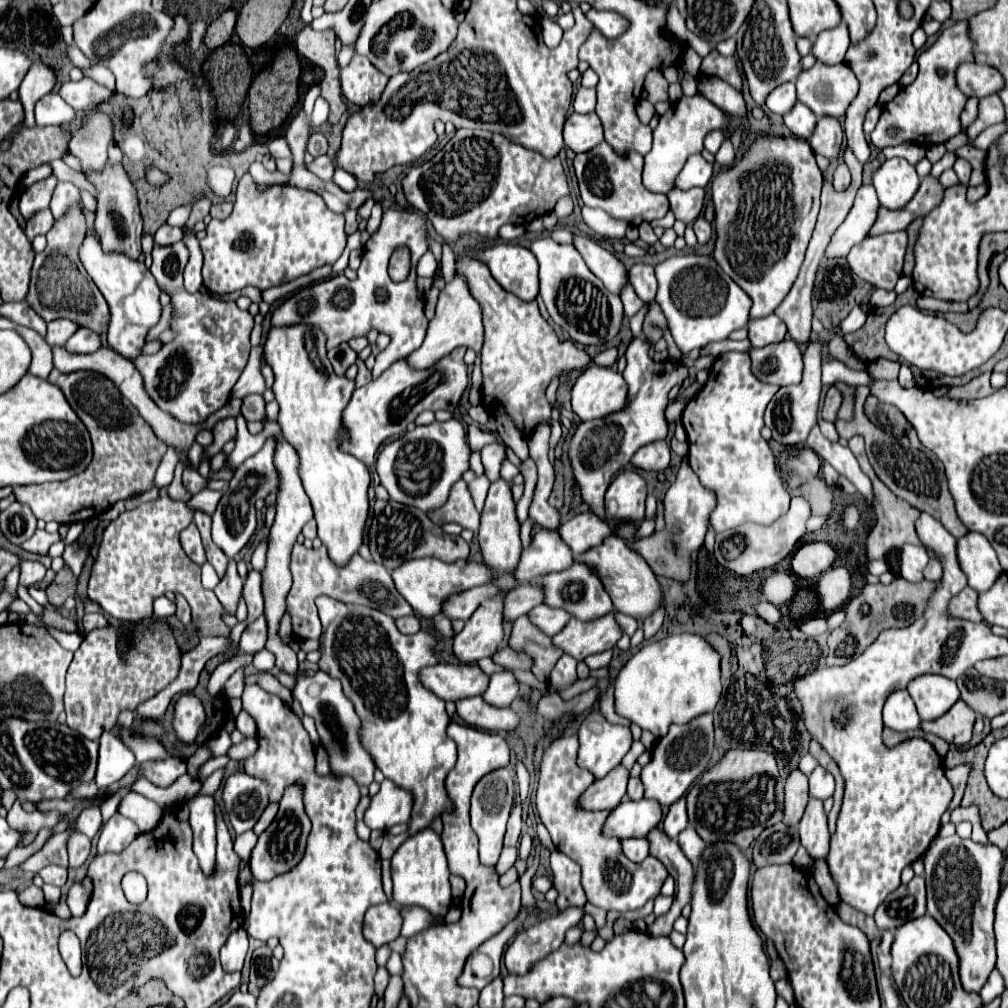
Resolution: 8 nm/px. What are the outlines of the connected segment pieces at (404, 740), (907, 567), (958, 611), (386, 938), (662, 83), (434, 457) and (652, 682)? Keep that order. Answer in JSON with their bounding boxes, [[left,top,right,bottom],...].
[[317,596,457,834],[901,544,929,582],[949,588,983,622],[363,904,403,948],[645,70,669,102],[375,418,469,512],[615,632,723,738]]

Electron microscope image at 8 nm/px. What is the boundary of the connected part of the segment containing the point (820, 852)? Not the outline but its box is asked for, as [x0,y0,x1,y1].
[799,798,829,858]

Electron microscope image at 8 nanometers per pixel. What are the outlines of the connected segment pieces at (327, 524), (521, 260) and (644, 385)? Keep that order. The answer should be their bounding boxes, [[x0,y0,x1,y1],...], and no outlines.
[[263,324,369,566],[479,244,539,302],[569,337,687,520]]

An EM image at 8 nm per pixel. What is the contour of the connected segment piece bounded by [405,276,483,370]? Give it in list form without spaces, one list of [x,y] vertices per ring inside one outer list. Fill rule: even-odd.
[[[455,276],[455,280],[441,290],[439,302],[437,302],[437,310],[435,310],[435,316],[429,320],[423,344],[417,350],[413,350],[405,360],[415,370],[427,370],[427,368],[431,368],[431,364],[437,364],[443,356],[449,356],[457,346],[473,348],[477,354],[483,348],[481,306],[469,294],[467,284],[459,276]]]

